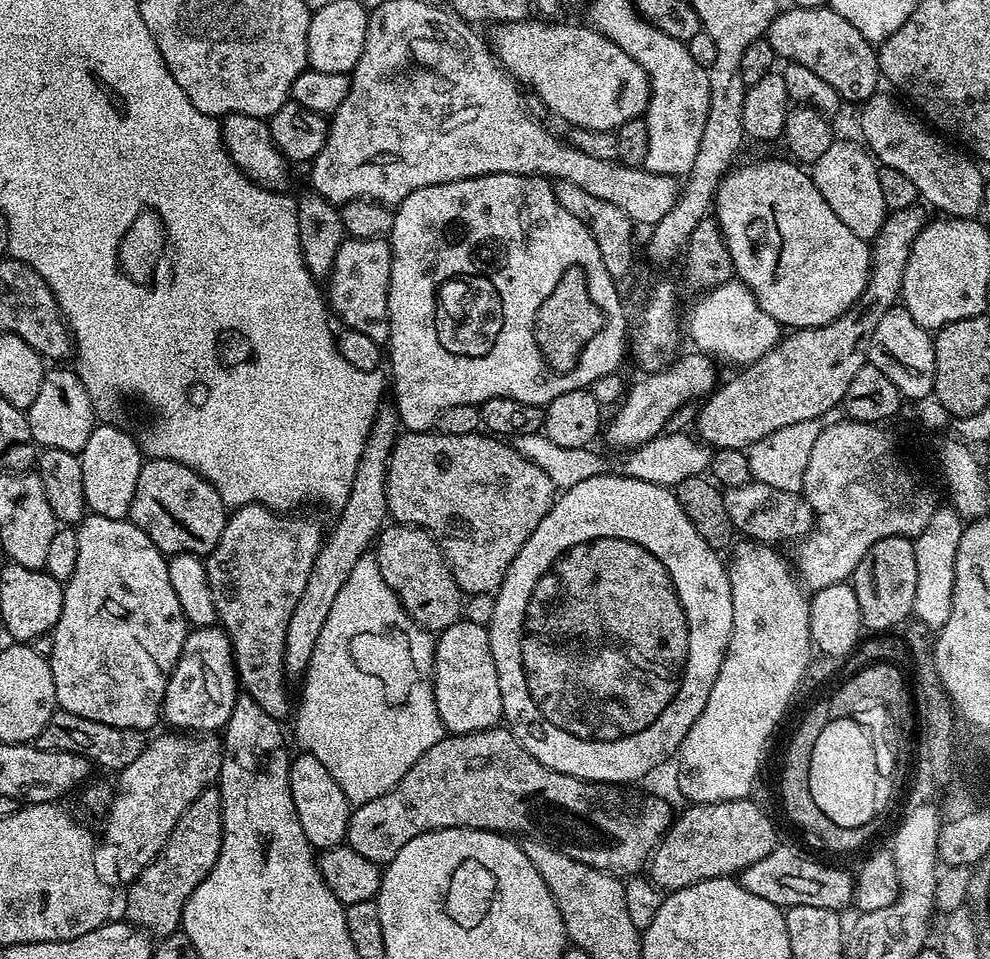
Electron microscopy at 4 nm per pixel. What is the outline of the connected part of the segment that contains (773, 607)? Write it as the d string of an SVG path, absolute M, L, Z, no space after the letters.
M744 538L731 549L732 561L729 559L726 564L734 602L734 626L726 658L718 670L714 690L710 690L710 698L706 698L706 706L702 706L702 714L698 714L678 749L680 765L676 768L676 784L692 804L743 800L753 795L752 787L756 784L768 739L779 726L788 703L797 695L800 680L814 656L809 593L798 583L793 565L789 561L787 564L776 551L773 545Z

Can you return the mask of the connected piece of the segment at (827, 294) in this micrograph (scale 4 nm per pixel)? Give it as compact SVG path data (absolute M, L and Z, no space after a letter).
M788 158L783 159L760 160L757 164L742 165L743 163L741 163L739 166L733 167L721 180L720 189L716 192L714 219L720 229L721 236L724 238L724 245L728 247L728 258L732 261L735 279L744 283L752 292L762 311L770 314L771 318L776 319L781 326L788 330L826 326L838 319L846 310L853 308L858 302L862 290L866 290L866 282L872 269L872 249L869 241L858 238L858 234L853 234L838 218L838 214L834 214L834 210L830 210L830 206L826 206L826 198L822 198L822 194L816 183L812 181L811 175L799 163Z

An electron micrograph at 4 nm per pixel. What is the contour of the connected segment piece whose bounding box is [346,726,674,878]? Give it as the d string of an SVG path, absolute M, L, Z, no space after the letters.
M497 726L487 728L485 732L471 732L461 736L448 734L445 735L444 739L434 742L434 746L430 746L430 750L426 750L426 754L422 754L422 758L418 758L418 762L414 762L414 766L410 766L410 770L406 770L406 774L400 779L398 786L394 786L389 792L382 794L382 798L374 798L370 802L355 805L351 809L348 817L346 844L362 855L363 858L369 859L370 862L379 866L386 866L396 857L398 850L402 850L402 846L406 846L406 842L410 842L410 838L418 838L423 832L433 832L443 828L480 828L483 832L498 832L501 834L521 832L521 837L543 840L544 843L557 848L562 854L566 854L578 862L586 862L586 866L594 866L603 872L610 872L617 878L627 878L639 873L651 860L652 852L659 846L660 839L666 835L668 827L673 822L674 811L672 812L671 806L666 801L659 800L656 796L648 796L639 804L636 800L624 800L624 796L620 792L623 791L616 786L605 786L599 782L579 780L577 776L567 776L561 772L556 772L553 768L547 768L542 762L538 762L538 758L534 758L534 754L530 754L523 748L516 735L508 731L507 727Z

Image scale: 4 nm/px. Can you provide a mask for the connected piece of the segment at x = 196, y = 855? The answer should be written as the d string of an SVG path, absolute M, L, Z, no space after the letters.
M213 786L186 806L186 814L178 818L178 826L170 834L166 846L162 846L159 854L127 885L128 901L124 904L128 911L127 923L143 928L153 938L181 931L186 902L190 894L198 890L206 874L214 870L214 862L220 857L223 833L222 798L219 787Z

